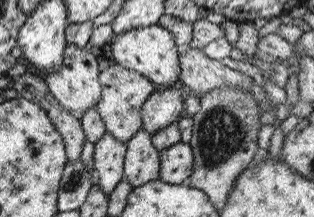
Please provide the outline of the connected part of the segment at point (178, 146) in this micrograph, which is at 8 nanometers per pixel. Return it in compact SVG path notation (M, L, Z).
M181 141L170 145L159 154L158 178L169 185L184 183L193 170L190 145Z

